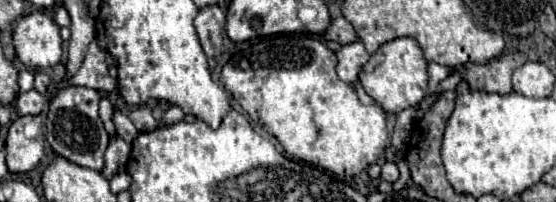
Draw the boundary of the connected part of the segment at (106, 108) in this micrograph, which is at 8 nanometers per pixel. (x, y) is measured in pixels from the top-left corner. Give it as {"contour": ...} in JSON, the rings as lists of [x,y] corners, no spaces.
{"contour":[[[98,90],[100,92],[100,118],[108,130],[108,134],[114,134],[114,124],[112,124],[112,104],[108,100],[108,94],[104,90]]]}

